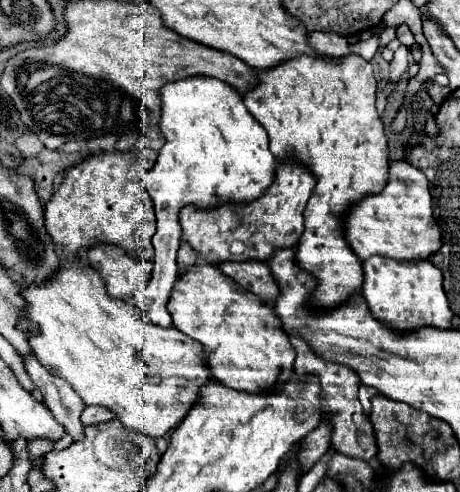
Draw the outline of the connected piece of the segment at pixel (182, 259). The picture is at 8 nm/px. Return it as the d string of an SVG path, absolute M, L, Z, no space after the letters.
M182 242L180 244L180 250L178 250L178 276L182 276L192 264L196 264L198 262L198 258L196 258L198 254L186 244L186 242Z

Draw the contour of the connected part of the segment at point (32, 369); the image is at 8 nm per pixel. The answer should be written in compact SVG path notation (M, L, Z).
M26 356L24 366L34 382L34 386L42 392L42 402L46 408L58 418L58 422L66 428L66 432L72 436L72 440L82 440L84 438L84 426L80 422L80 414L86 408L84 400L72 390L72 386L58 378L52 376L38 360L36 356Z

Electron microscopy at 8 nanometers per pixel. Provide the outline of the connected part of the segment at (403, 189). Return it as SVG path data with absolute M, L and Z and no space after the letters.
M406 162L390 164L390 182L378 196L366 196L344 216L346 242L360 260L384 256L392 260L428 260L440 248L440 228L432 214L432 196L428 178Z

